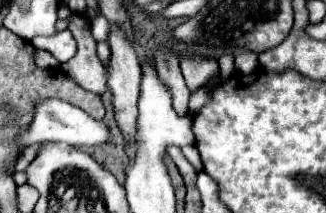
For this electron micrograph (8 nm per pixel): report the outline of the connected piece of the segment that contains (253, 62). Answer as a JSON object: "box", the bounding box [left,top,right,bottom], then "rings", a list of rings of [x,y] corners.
{"box":[236,51,258,75],"rings":[[[242,51],[236,55],[236,71],[248,75],[256,67],[258,67],[258,55],[254,55],[254,51]]]}

